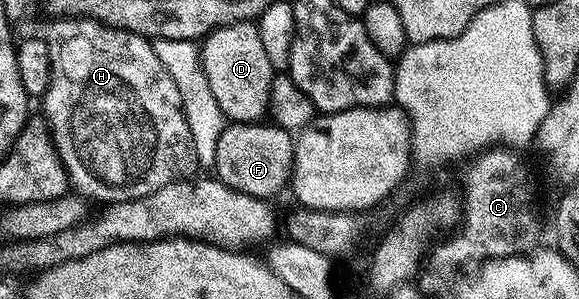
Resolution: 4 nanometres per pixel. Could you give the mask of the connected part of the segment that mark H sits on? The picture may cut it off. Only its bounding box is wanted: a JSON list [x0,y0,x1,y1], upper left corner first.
[42,18,198,204]

